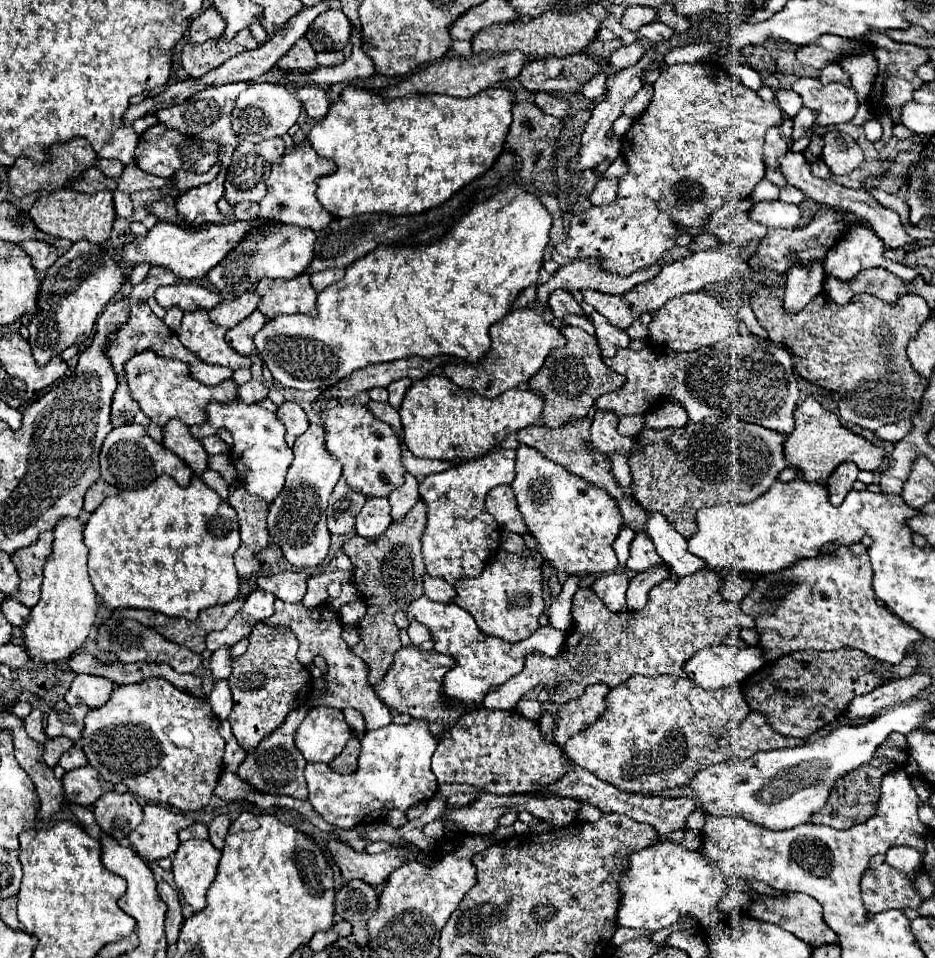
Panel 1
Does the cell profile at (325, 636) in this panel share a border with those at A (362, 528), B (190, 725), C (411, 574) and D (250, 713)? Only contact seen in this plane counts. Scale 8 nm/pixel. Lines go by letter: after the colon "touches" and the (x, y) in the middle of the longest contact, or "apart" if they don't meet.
A: apart
B: apart
C: touches (365, 664)
D: touches (295, 638)

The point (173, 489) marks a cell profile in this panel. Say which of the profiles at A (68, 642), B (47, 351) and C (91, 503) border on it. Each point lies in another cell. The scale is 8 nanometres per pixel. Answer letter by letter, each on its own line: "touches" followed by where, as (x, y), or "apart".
A: touches (86, 564)
B: apart
C: touches (103, 500)

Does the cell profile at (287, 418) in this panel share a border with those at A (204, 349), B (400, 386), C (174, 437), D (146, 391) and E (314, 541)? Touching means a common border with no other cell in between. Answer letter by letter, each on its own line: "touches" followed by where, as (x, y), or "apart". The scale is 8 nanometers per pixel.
A: apart
B: apart
C: apart
D: apart
E: touches (299, 435)

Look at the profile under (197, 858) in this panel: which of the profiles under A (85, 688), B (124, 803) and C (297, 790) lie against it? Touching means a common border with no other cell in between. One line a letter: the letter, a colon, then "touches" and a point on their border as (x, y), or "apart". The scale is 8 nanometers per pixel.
A: apart
B: apart
C: apart

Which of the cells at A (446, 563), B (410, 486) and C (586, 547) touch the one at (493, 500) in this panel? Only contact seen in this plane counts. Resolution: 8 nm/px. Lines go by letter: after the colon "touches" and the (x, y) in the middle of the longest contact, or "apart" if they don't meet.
A: touches (487, 509)
B: apart
C: touches (519, 509)

